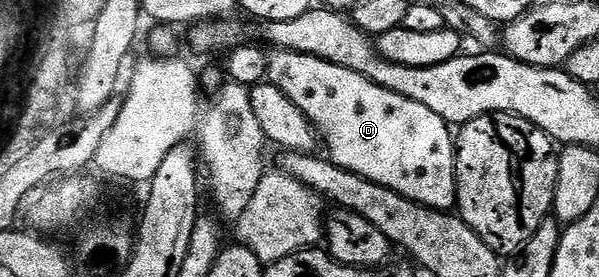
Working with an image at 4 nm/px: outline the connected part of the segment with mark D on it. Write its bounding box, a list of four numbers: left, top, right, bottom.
[267,49,456,211]

